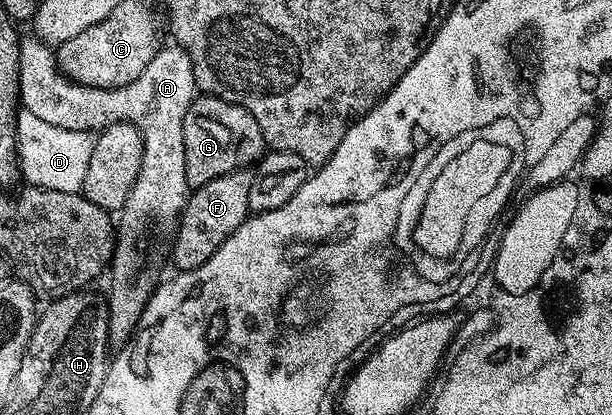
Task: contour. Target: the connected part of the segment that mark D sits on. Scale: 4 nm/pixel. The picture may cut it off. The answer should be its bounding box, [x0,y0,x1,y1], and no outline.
[18,110,95,192]

